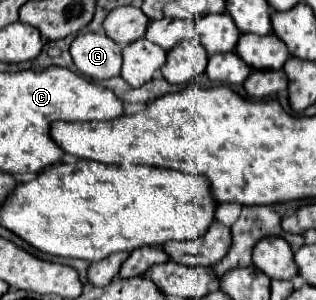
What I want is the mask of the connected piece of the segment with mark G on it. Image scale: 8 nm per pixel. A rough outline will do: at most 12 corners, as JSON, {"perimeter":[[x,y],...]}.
{"perimeter":[[84,33],[70,55],[90,79],[120,75],[122,49],[104,33]]}

